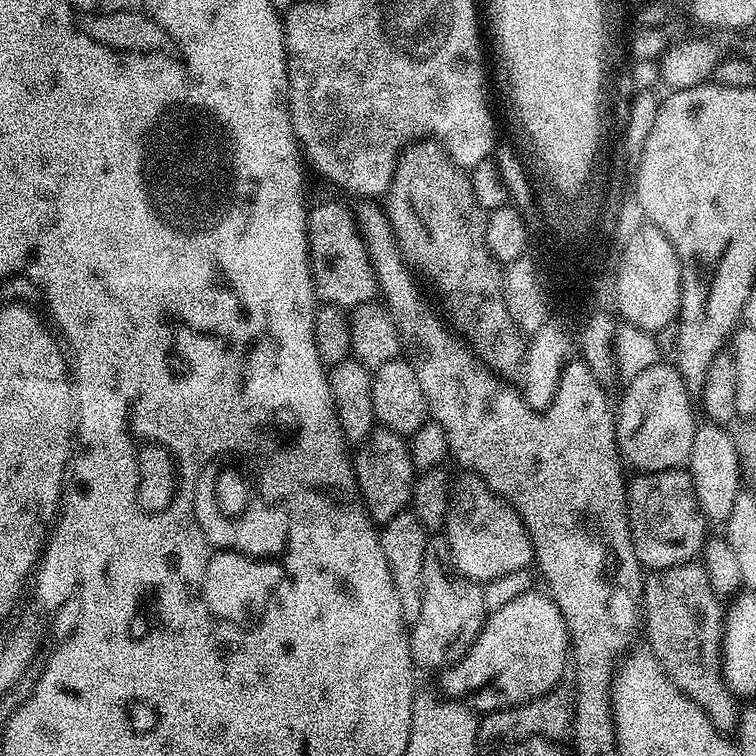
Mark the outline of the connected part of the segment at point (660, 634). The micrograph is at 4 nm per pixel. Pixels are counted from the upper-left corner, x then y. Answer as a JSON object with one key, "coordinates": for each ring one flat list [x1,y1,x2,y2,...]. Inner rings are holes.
{"coordinates":[[703,563,657,568,644,576,642,628,645,633,648,631,646,647,662,666,666,678,708,715,717,731,728,732,737,727,742,704,727,688,720,668,724,616,721,597,710,586]]}

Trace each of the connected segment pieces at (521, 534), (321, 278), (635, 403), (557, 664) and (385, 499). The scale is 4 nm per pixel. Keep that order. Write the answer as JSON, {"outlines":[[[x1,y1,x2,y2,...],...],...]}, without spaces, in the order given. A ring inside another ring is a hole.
{"outlines":[[[460,475,464,476,452,480,452,490,448,493,448,517,442,529,448,538,452,567,461,576,477,582,502,578,502,574,528,568,534,560,532,539,522,518,511,504,490,491,480,477]],[[324,200,321,204,312,204,308,209,308,261,310,262,310,270,312,271,312,285,316,288,316,295,323,303,336,304,339,308,351,310,357,308,360,304,366,304,375,301,378,296,378,289,376,286,376,275,374,274,374,266,368,257,368,248,364,244,364,239,360,237,360,232,356,228,356,217,344,204,339,204,336,200]],[[657,362,642,370,627,381,628,389,620,400,620,408,615,413,616,445,625,465,636,467,637,473,665,472,671,468,684,468,690,458,690,450,694,446,694,434,698,427,698,419,692,413,694,408,693,393,688,391,678,370,671,363]],[[533,590,518,594,514,602,485,619,468,653,451,668,439,673,439,691,477,714,487,714,544,696,563,681,560,679,564,676,564,667,569,664,566,622,547,591]],[[376,430,359,445,354,456,356,481,360,487,360,497,368,513,377,525,383,526,394,518,394,514,405,511,412,498,412,485,416,483,418,470,412,465,412,455,408,440,396,432]]]}

